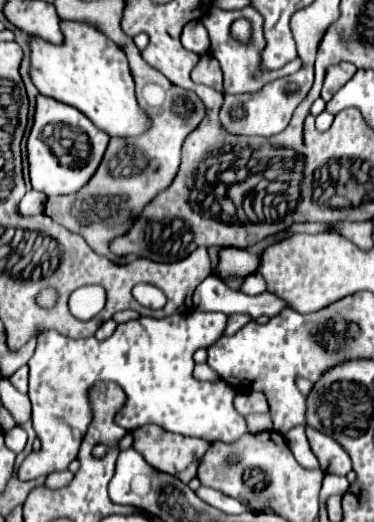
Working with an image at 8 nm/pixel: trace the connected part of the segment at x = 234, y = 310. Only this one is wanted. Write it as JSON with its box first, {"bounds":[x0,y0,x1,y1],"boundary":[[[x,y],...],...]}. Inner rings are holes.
{"bounds":[193,276,289,318],"boundary":[[[207,276],[193,293],[193,305],[201,312],[209,312],[209,310],[219,310],[223,314],[249,314],[251,318],[259,318],[261,314],[265,316],[277,316],[281,310],[285,310],[289,304],[283,302],[281,298],[273,296],[273,294],[259,294],[259,296],[249,296],[239,291],[230,289],[223,280],[219,280],[217,276]]]}

